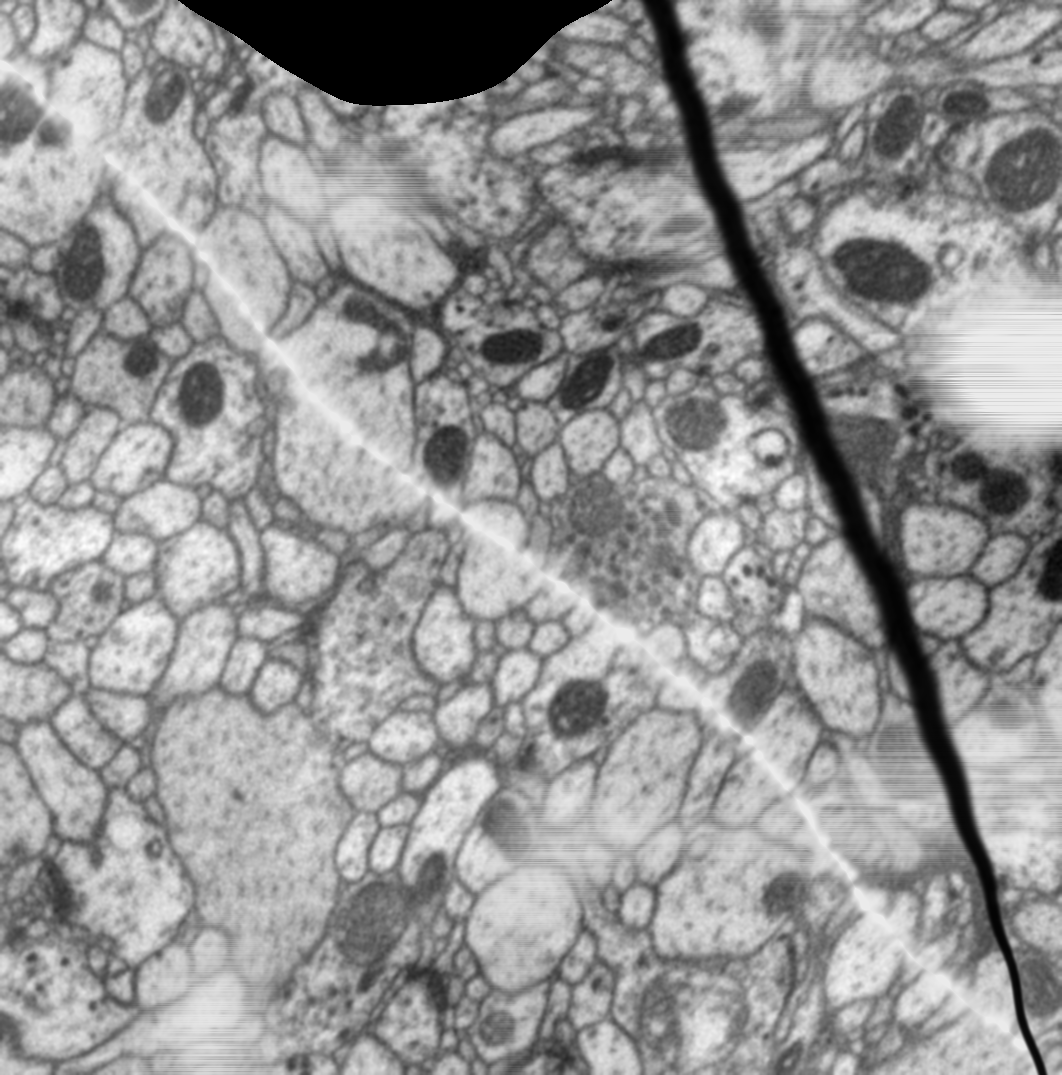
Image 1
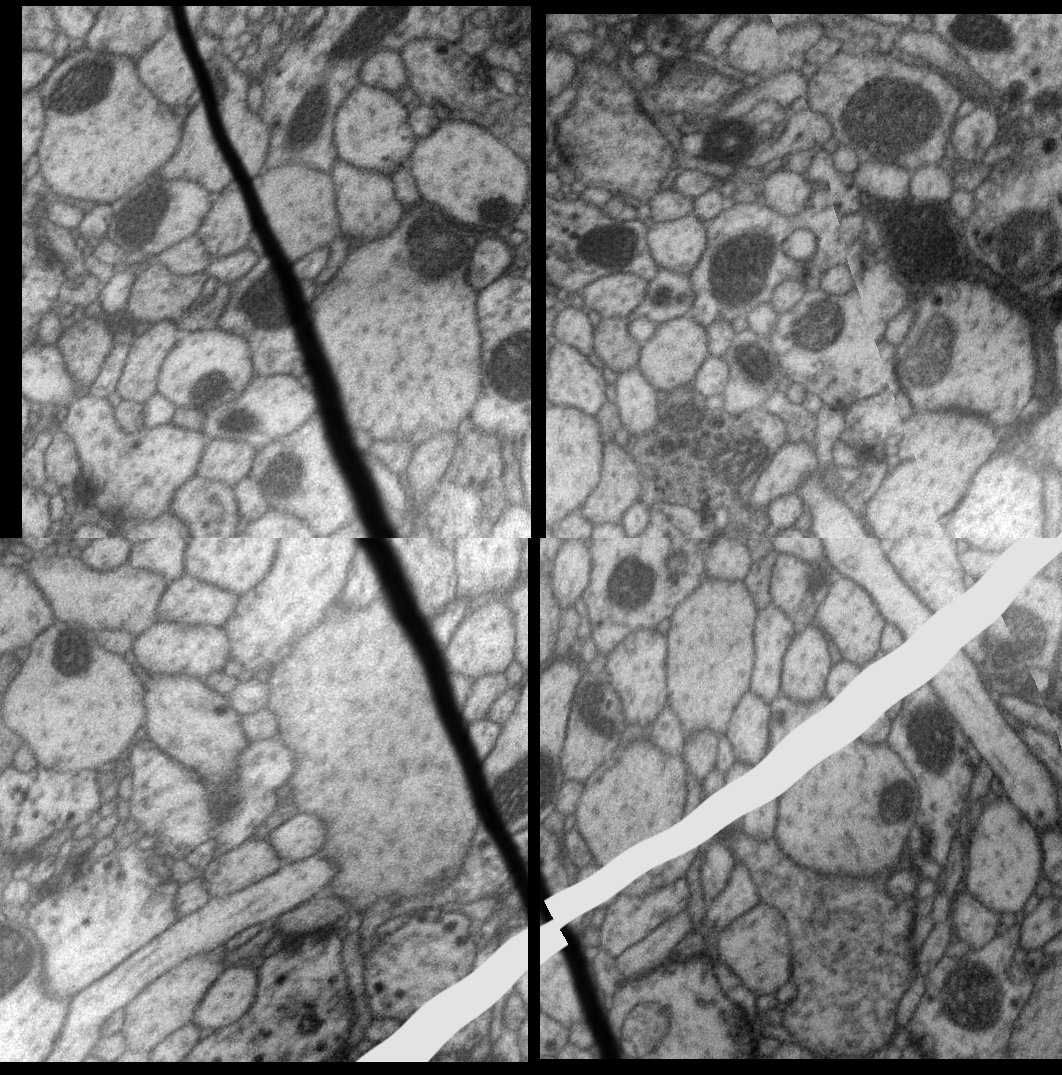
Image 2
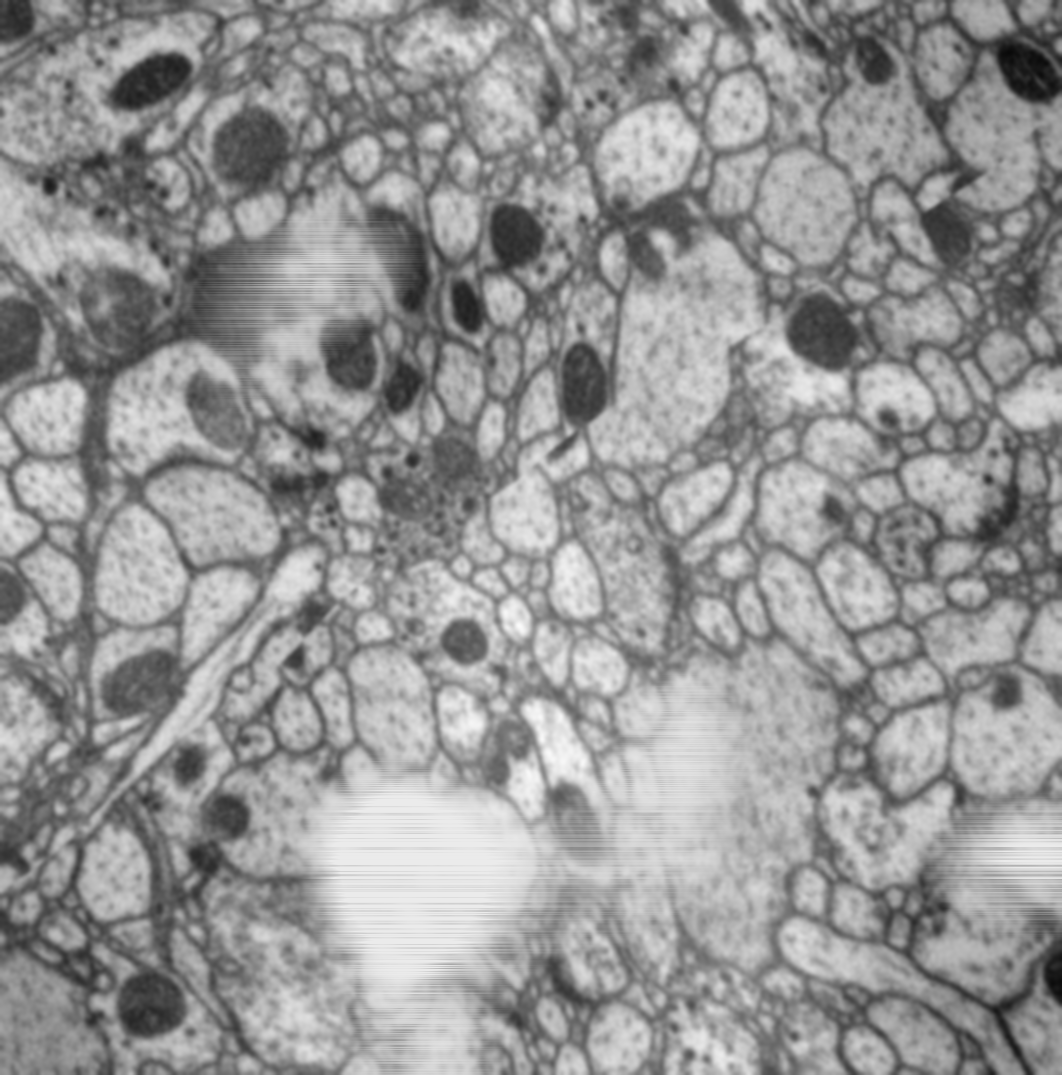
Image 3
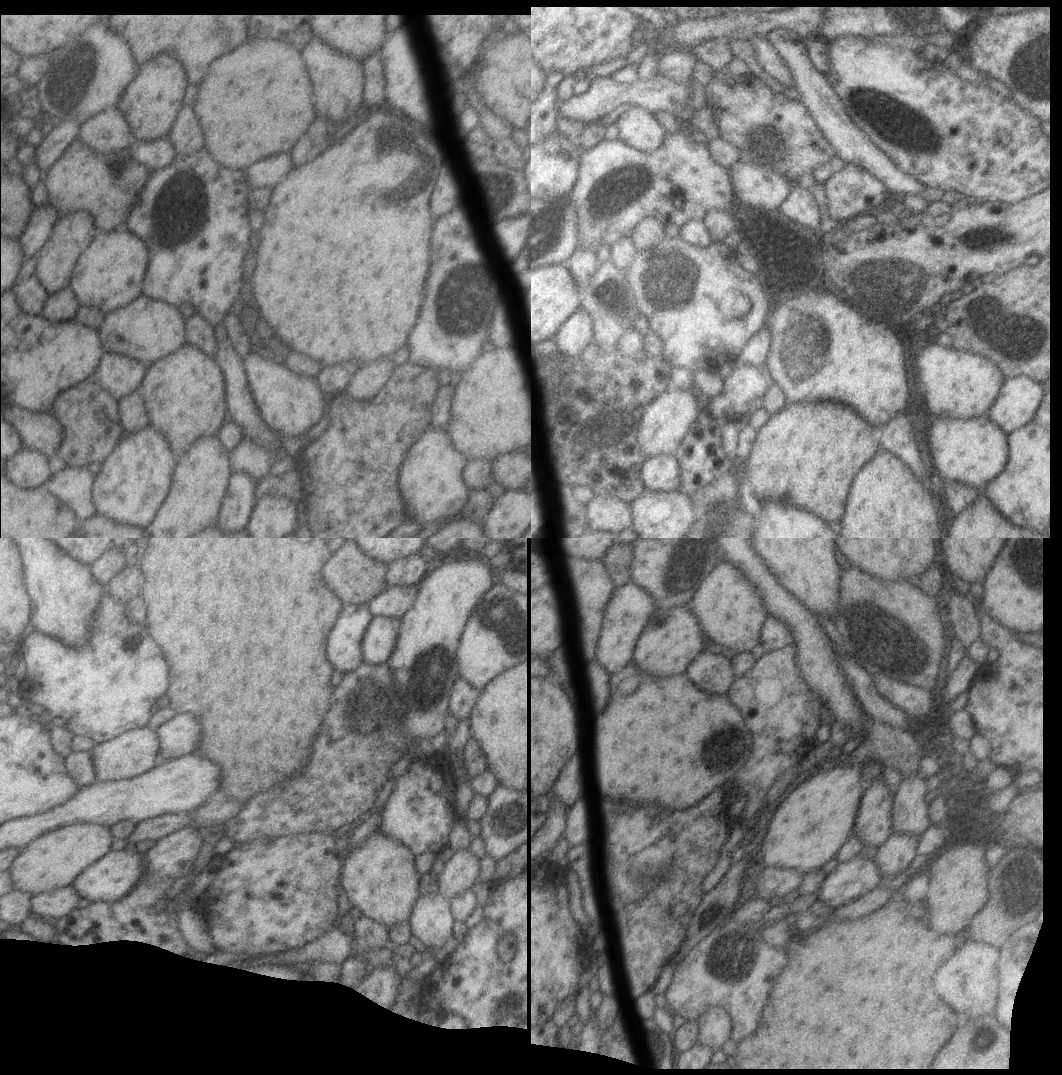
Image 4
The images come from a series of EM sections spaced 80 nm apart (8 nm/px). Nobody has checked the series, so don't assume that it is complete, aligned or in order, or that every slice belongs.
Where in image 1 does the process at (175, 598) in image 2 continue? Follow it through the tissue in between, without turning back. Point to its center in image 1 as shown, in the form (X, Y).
(124, 715)

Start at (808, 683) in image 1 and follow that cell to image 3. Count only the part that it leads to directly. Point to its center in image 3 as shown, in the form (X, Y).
(219, 598)

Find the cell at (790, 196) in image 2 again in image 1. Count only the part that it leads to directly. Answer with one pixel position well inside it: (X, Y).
(683, 300)

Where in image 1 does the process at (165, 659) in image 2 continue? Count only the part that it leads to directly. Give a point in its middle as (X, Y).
(79, 730)

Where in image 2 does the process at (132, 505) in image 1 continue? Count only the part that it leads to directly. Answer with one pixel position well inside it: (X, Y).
(269, 409)

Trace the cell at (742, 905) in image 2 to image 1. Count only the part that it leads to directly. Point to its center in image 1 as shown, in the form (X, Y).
(591, 999)

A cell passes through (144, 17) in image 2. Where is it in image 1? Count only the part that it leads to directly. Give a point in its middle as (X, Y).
(61, 18)

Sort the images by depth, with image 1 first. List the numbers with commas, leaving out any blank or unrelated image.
1, 4, 3, 2

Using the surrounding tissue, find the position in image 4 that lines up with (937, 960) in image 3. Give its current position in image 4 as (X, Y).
(35, 796)

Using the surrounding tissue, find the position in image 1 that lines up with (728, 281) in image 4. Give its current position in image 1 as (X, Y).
(761, 424)

